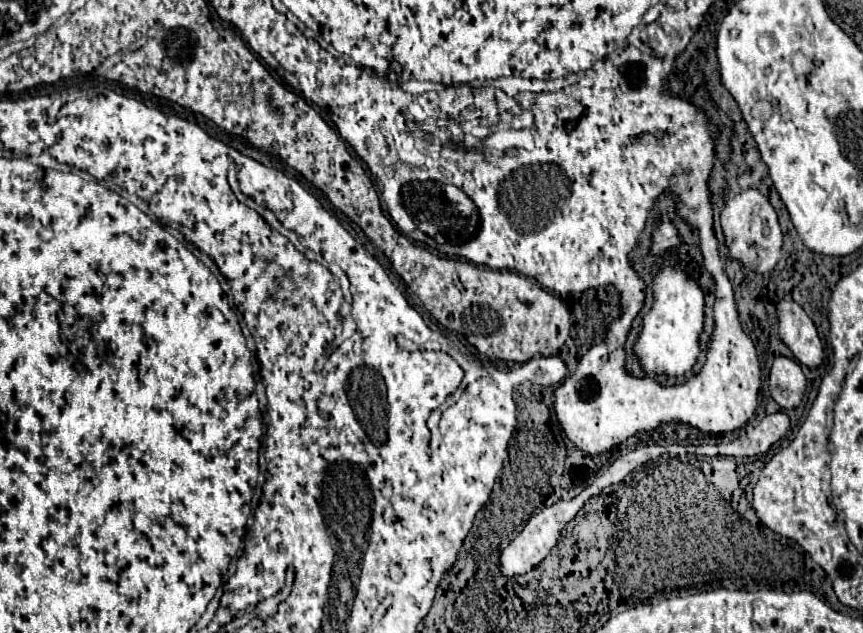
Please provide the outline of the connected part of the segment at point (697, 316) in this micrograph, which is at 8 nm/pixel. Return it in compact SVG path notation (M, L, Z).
M678 257L662 259L660 273L654 277L654 307L644 317L644 327L636 343L636 353L646 373L668 373L668 375L684 375L696 363L700 353L698 335L702 331L702 307L704 293L696 279L692 279L686 271L676 267Z

